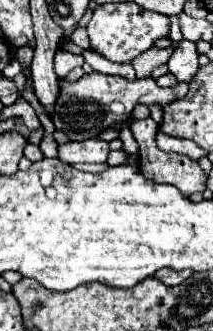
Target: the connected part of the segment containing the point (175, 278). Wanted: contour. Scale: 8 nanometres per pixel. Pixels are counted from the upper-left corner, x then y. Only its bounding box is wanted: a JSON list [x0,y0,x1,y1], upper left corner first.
[154,268,192,286]

